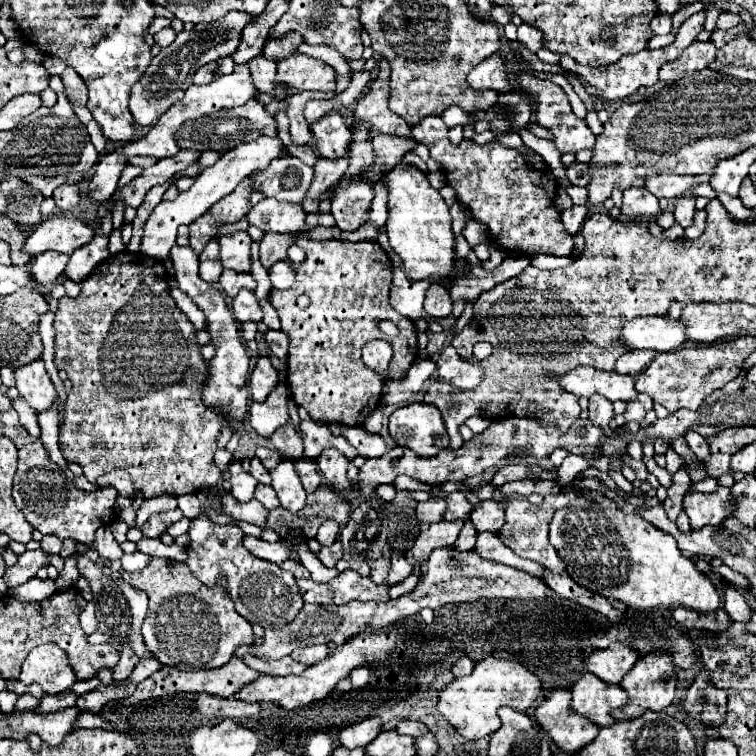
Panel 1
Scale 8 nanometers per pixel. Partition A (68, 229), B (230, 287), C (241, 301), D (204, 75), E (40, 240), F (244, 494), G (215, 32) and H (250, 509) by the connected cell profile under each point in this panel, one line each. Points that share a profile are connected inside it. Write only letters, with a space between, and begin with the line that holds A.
A E
B
C
D
F
G
H

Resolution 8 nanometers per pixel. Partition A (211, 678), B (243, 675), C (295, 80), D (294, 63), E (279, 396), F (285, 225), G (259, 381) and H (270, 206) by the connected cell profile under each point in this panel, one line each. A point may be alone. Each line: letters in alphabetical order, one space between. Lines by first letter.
A B
C D
E
F H
G

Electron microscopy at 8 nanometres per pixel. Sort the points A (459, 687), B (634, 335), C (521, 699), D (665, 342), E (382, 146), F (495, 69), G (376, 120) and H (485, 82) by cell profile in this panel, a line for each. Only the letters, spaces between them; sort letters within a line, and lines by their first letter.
A C
B D
E
F H
G

